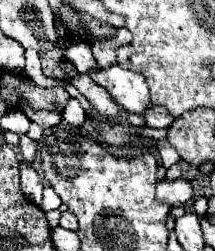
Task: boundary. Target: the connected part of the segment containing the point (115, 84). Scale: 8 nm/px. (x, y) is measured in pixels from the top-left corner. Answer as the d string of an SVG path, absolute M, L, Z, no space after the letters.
M111 66L107 70L89 70L89 78L105 88L123 110L141 114L145 106L149 106L149 88L145 86L145 78L141 78L137 72L125 70L121 66Z

